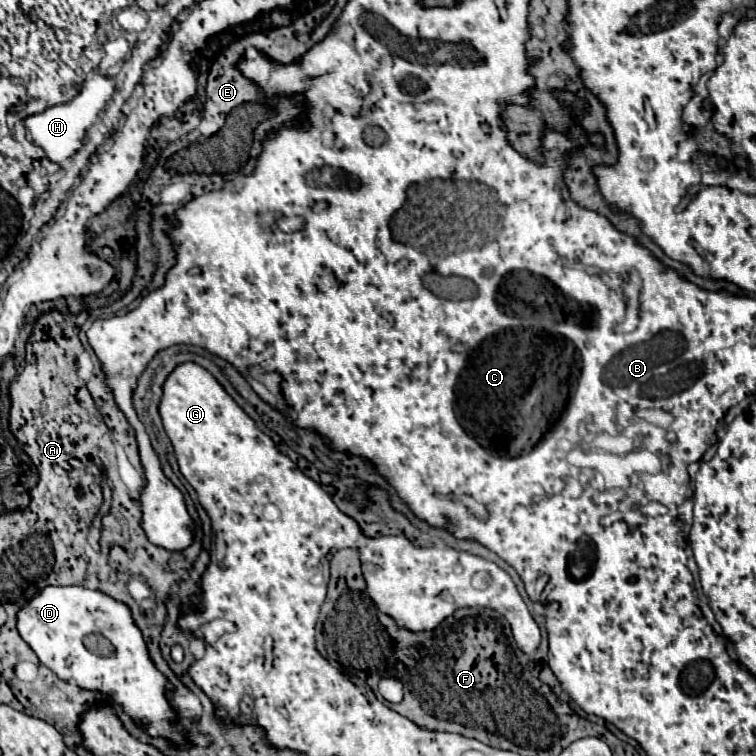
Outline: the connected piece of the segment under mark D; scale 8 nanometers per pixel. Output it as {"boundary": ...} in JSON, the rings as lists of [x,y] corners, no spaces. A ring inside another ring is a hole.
{"boundary":[[[48,585],[44,589],[36,589],[30,601],[26,601],[26,605],[16,613],[16,629],[20,637],[30,645],[30,649],[38,655],[40,663],[52,669],[60,679],[82,689],[106,693],[118,705],[122,705],[122,709],[130,717],[142,721],[152,737],[164,735],[174,743],[188,747],[182,737],[184,727],[182,723],[174,725],[174,713],[164,695],[168,689],[172,689],[172,685],[166,683],[164,675],[150,661],[142,633],[134,625],[130,609],[124,603],[114,601],[106,593],[92,591],[80,585]],[[86,633],[104,635],[114,645],[114,653],[108,657],[98,657],[86,651],[82,643],[82,637]]]}

